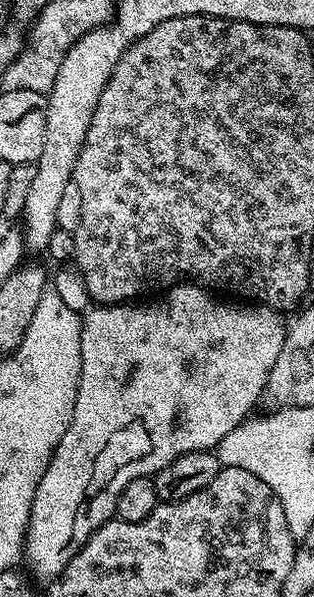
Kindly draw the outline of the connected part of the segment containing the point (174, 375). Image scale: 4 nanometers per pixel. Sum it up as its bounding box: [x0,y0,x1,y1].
[24,283,287,580]

